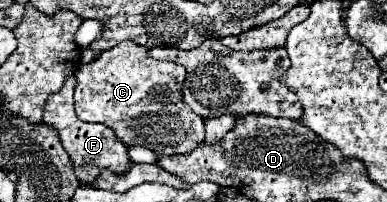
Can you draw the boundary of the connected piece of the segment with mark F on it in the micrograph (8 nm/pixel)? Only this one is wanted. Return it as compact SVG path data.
M75 75L65 79L65 85L61 87L59 93L51 95L49 101L45 103L43 109L43 121L47 125L51 125L53 129L59 131L61 135L61 143L63 149L69 153L73 165L75 165L75 173L79 177L79 181L83 185L91 185L95 181L95 177L103 171L103 169L111 169L113 173L123 173L129 169L131 161L127 157L127 145L123 145L121 141L115 139L113 131L109 131L105 125L101 123L83 123L73 109L73 89L77 85Z

